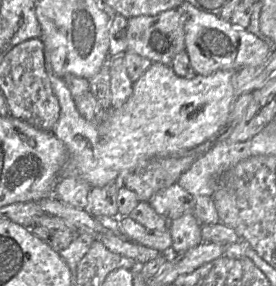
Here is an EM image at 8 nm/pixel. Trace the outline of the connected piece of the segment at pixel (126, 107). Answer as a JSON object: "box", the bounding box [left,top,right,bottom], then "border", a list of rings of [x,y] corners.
{"box":[49,62,236,188],"border":[[[151,62],[143,75],[132,83],[132,94],[128,100],[117,109],[106,110],[108,116],[105,121],[94,125],[81,116],[63,79],[57,77],[51,68],[49,79],[60,106],[59,119],[53,134],[63,142],[68,151],[68,161],[61,177],[79,177],[92,188],[104,187],[114,181],[121,183],[124,175],[143,167],[152,159],[178,156],[204,143],[227,124],[231,105],[236,98],[232,85],[235,73],[220,70],[207,76],[195,74],[192,78],[182,78],[177,76],[170,66]]]}

